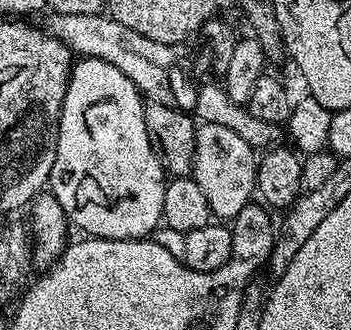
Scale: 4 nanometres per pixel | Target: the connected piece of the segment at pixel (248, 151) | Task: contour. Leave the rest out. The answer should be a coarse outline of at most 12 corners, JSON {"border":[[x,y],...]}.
{"border":[[198,126],[191,177],[214,220],[257,190],[258,152],[232,128]]}

